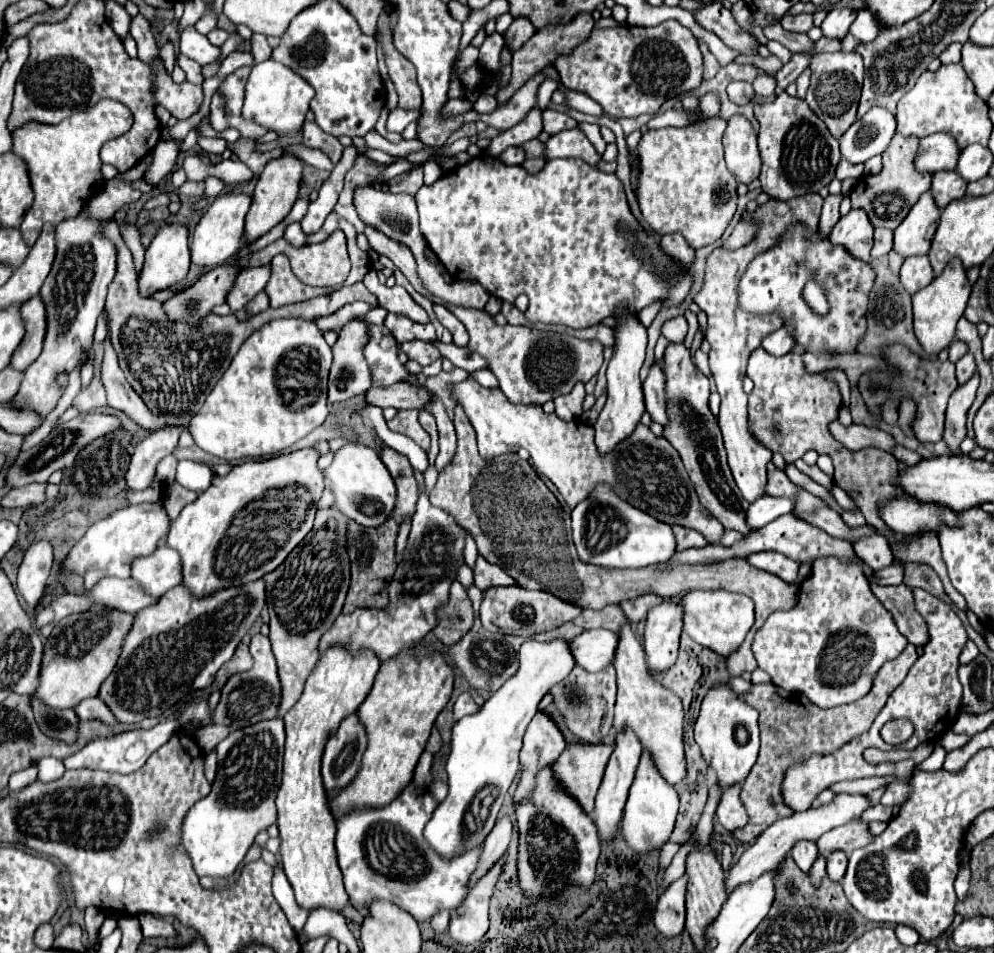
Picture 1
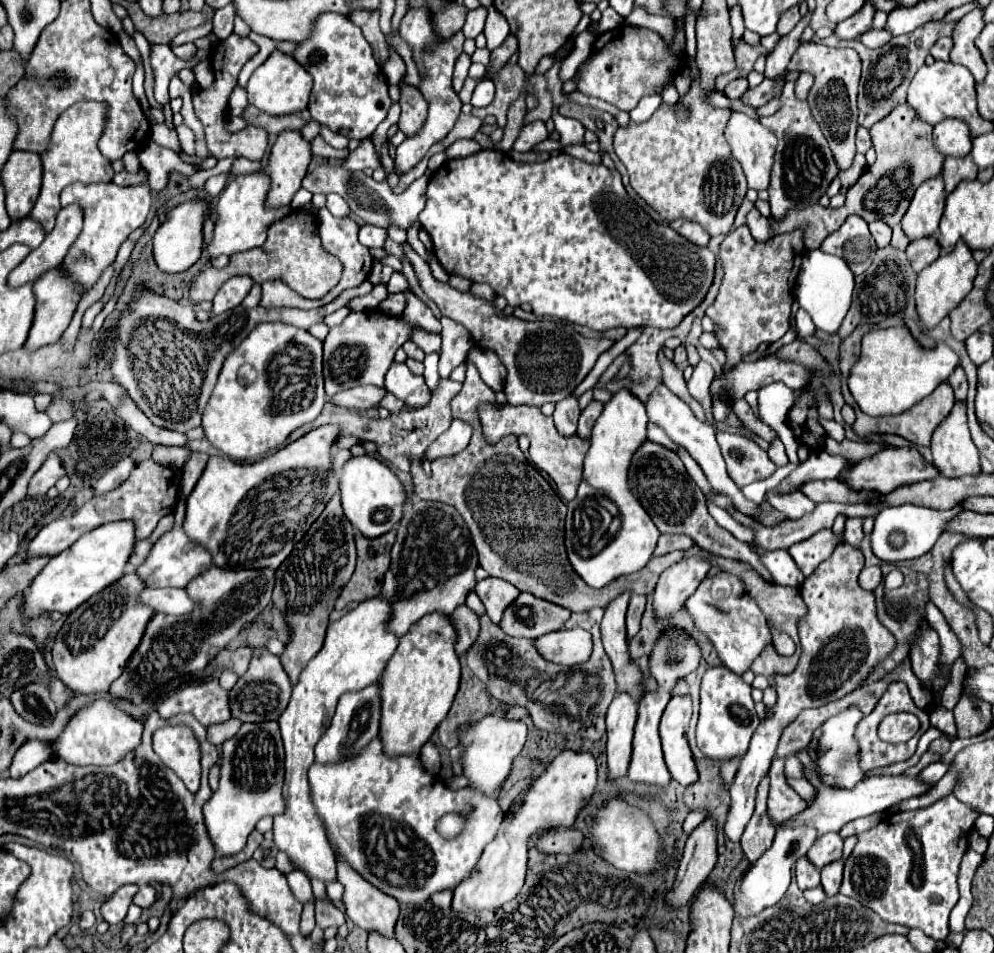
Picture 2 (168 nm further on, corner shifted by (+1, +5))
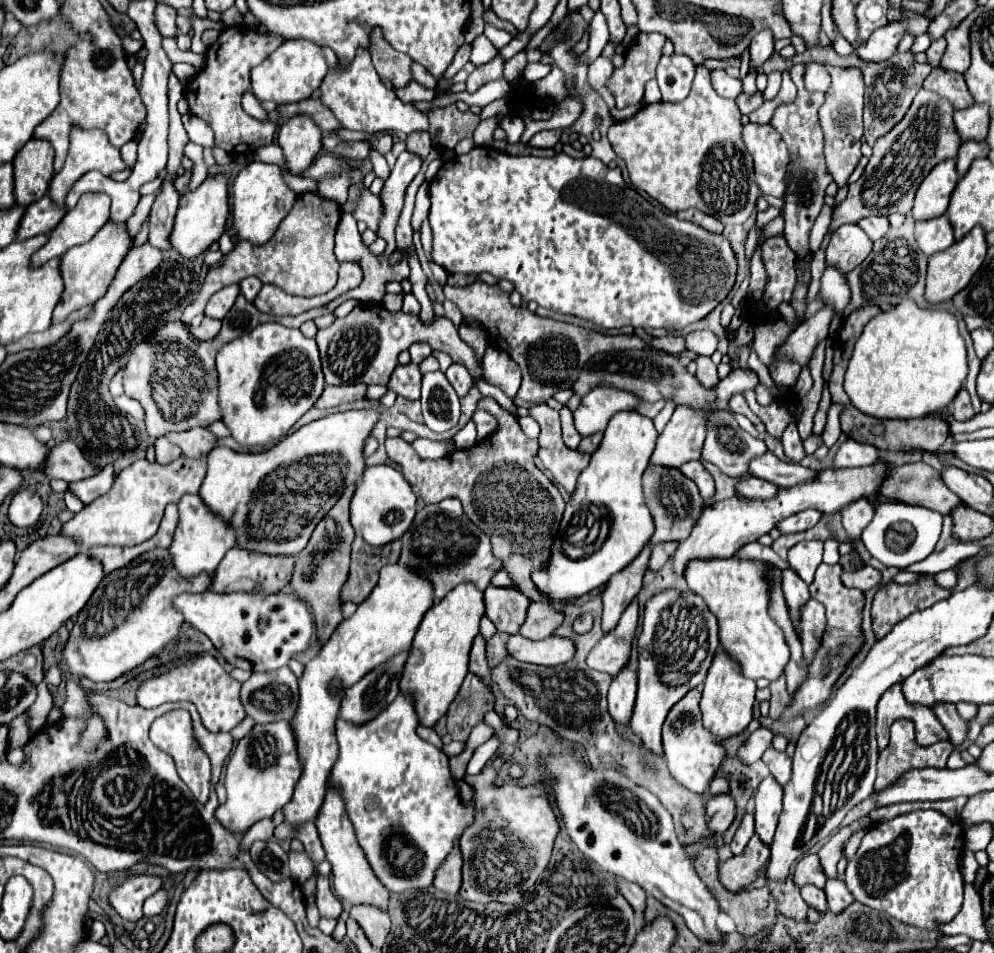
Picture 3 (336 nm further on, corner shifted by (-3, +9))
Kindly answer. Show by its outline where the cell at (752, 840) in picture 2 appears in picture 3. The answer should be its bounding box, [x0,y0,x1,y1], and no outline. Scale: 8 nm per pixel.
[719,833,769,891]

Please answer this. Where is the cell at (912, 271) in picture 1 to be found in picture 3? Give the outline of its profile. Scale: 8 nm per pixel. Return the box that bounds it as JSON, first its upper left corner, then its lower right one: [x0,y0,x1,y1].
[915,217,953,257]

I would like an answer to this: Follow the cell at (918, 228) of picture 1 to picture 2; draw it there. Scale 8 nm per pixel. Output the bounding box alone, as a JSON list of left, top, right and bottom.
[901,177,945,241]

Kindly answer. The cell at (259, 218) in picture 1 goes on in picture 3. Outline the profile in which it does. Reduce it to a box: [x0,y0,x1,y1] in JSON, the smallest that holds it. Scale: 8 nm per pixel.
[277,117,321,175]

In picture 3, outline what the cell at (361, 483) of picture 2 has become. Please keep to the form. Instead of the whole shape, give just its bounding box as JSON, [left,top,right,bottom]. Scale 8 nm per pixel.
[351,465,415,545]

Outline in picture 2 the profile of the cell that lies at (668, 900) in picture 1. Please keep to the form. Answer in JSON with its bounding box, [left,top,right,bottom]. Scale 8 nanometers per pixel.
[667,817,717,907]

